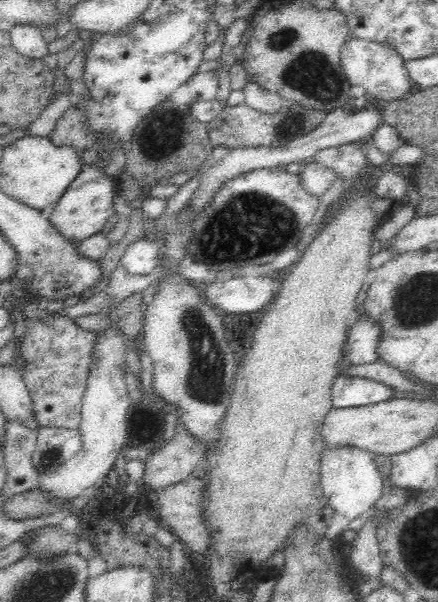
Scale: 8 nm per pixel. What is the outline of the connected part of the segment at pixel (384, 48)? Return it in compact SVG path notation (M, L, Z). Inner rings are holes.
M349 37L340 51L340 63L351 85L361 85L365 91L366 102L374 97L366 107L383 107L388 101L398 100L415 91L417 86L409 78L404 61L396 49L388 43L377 43L366 39ZM371 104L371 105L370 105Z

